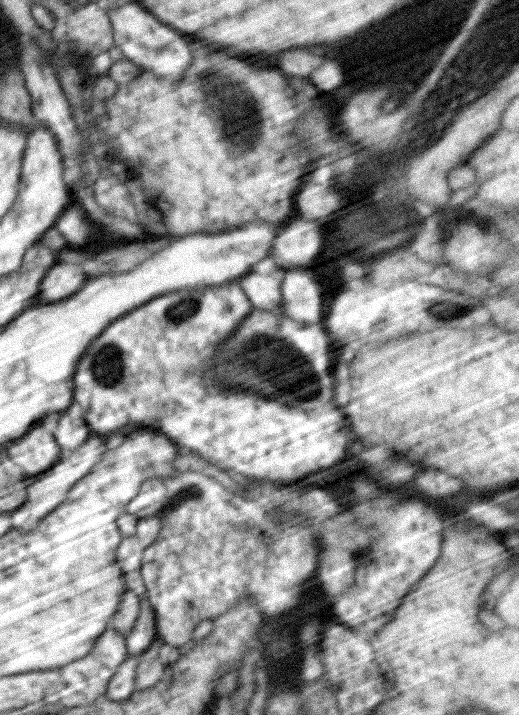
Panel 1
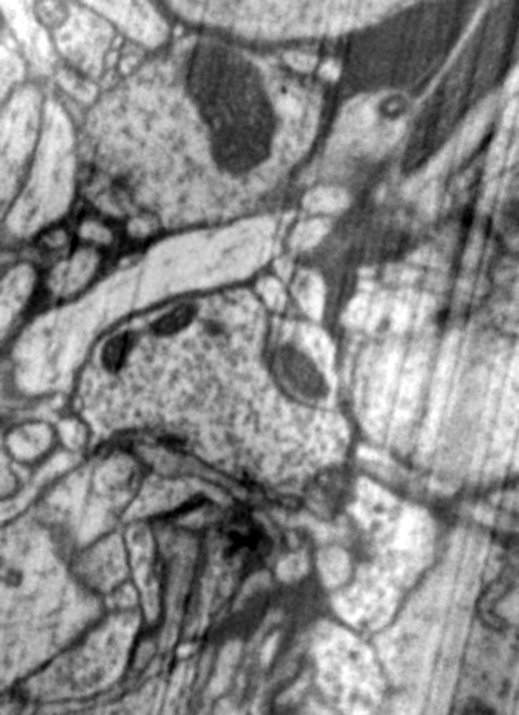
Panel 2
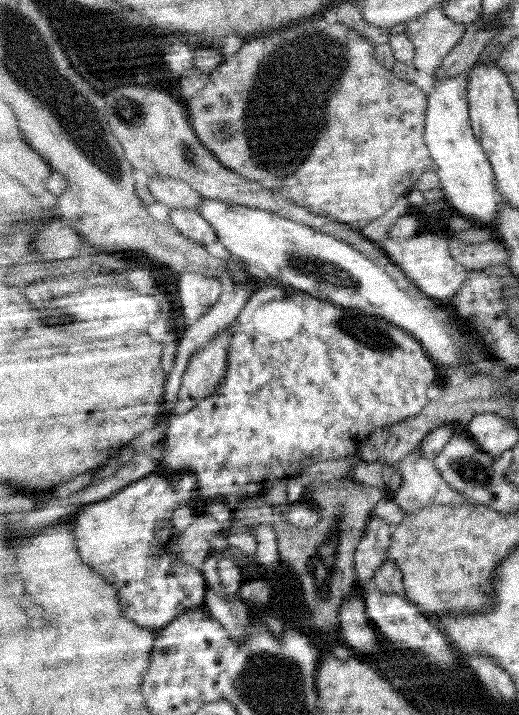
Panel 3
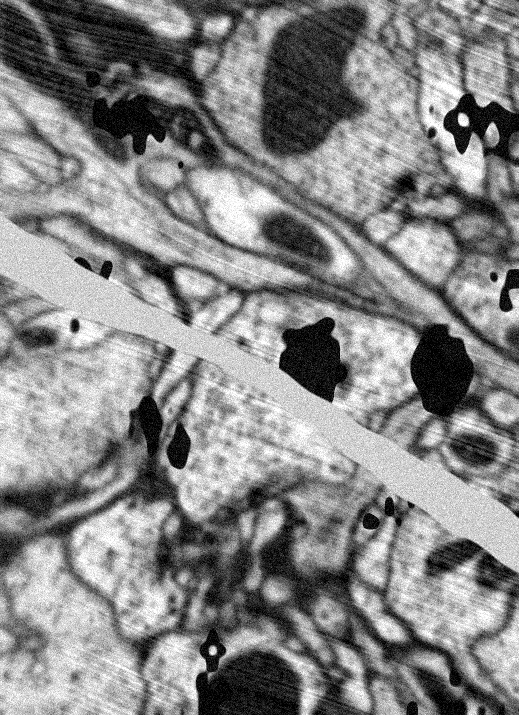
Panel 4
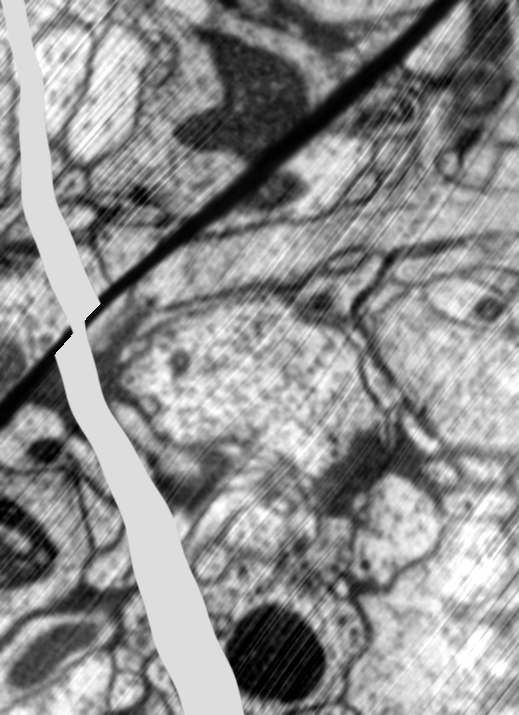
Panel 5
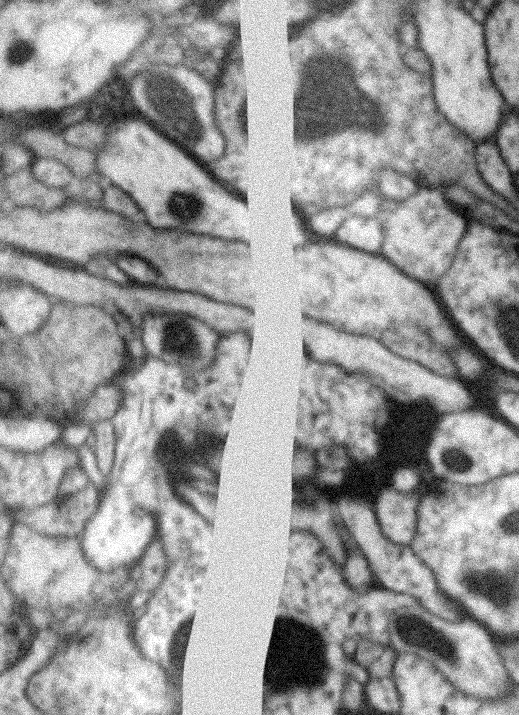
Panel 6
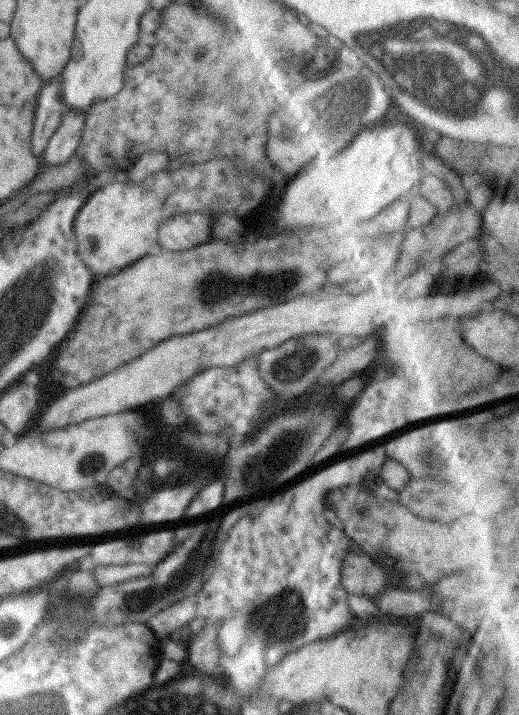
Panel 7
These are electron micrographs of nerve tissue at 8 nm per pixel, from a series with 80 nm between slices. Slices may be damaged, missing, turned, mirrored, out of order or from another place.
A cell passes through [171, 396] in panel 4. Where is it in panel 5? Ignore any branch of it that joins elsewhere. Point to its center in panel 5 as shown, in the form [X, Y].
[386, 395]

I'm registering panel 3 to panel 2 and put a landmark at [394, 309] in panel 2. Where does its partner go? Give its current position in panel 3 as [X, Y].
[124, 309]

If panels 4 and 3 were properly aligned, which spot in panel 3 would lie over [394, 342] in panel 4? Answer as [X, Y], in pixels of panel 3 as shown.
[387, 352]

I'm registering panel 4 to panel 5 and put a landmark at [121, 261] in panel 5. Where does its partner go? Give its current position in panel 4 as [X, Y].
[426, 247]

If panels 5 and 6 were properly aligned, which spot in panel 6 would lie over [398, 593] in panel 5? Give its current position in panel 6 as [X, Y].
[103, 600]

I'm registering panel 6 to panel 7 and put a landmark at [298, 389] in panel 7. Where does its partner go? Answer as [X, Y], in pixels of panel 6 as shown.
[188, 378]

